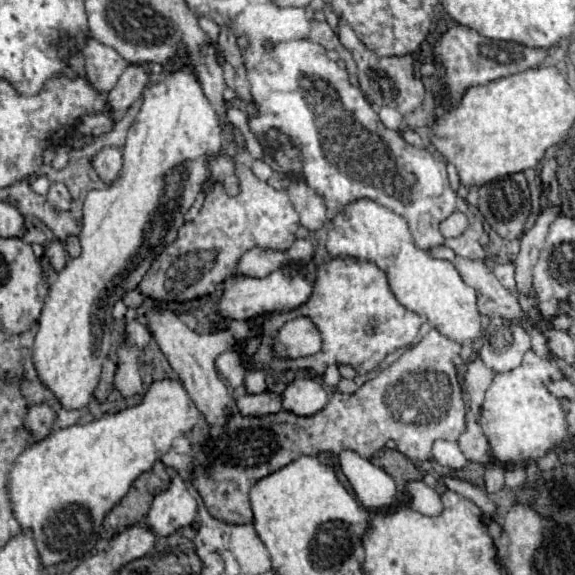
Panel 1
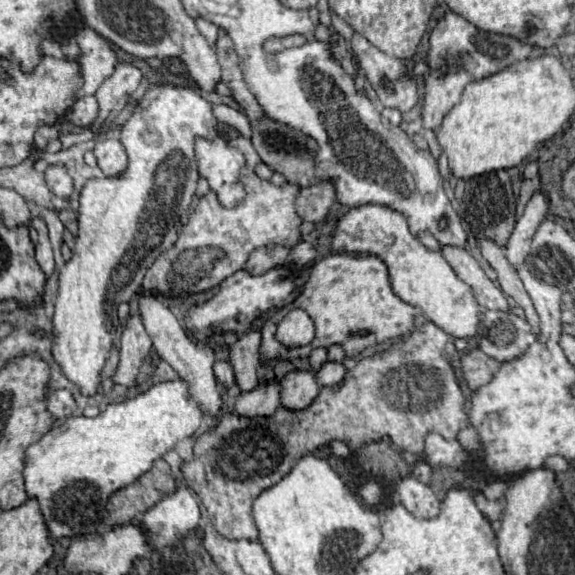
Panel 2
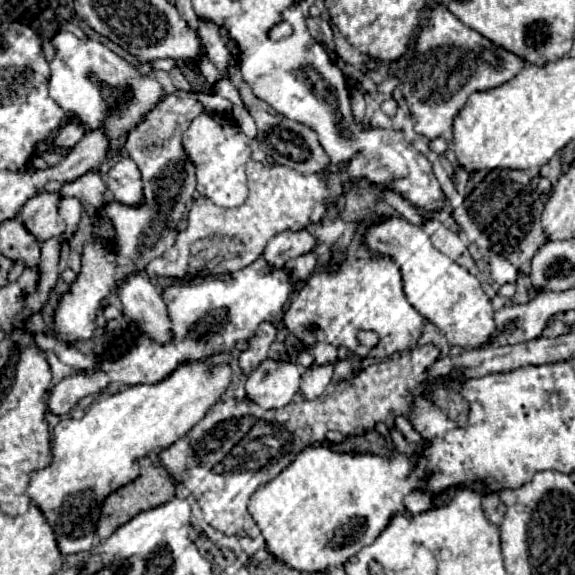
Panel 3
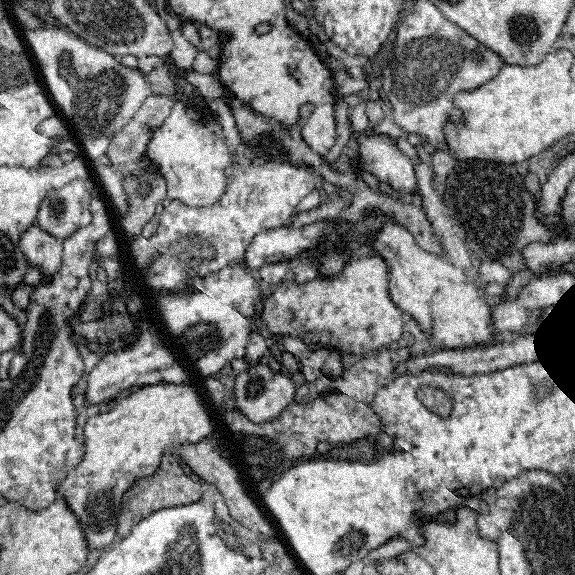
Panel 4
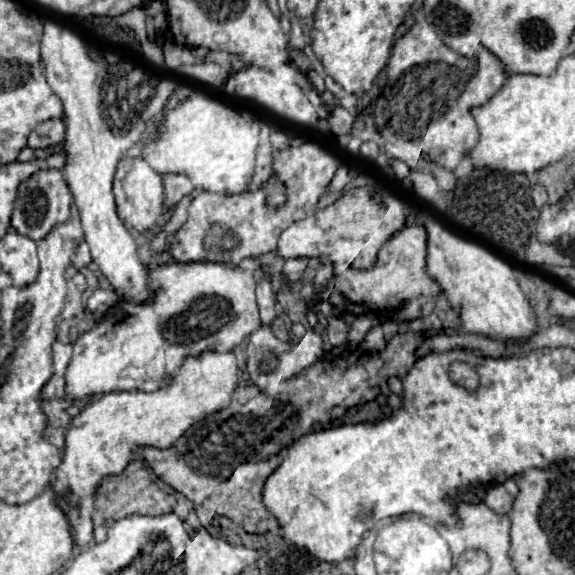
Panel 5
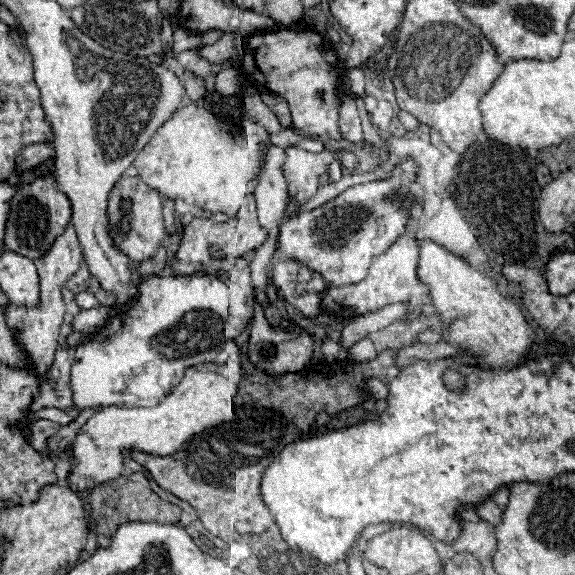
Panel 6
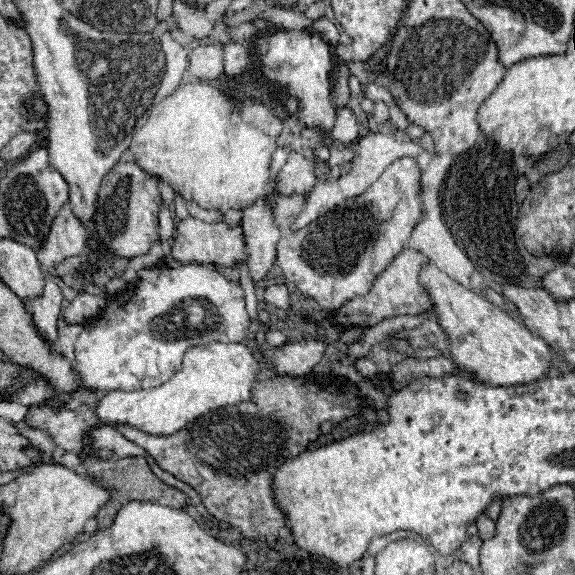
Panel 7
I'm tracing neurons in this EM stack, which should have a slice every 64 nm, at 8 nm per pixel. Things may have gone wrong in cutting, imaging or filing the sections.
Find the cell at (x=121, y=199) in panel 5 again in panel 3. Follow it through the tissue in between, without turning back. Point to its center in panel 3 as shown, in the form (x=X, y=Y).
(x=124, y=182)

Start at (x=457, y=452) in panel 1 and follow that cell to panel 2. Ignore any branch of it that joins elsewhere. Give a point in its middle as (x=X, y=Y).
(x=440, y=453)

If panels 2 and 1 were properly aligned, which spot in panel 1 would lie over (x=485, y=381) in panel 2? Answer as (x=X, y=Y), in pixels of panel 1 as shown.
(x=483, y=385)

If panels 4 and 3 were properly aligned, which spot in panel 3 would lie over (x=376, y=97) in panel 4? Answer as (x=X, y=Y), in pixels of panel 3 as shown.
(x=390, y=100)

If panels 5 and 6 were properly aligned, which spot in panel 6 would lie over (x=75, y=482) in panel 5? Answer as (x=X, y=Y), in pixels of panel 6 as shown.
(x=77, y=492)

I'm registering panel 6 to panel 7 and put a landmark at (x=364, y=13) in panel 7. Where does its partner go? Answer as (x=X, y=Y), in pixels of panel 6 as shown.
(x=363, y=15)

